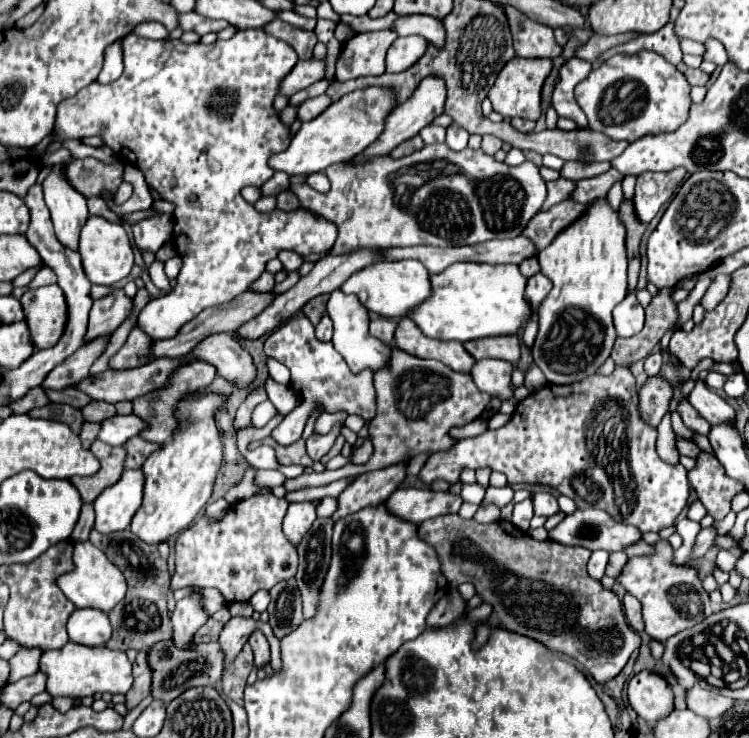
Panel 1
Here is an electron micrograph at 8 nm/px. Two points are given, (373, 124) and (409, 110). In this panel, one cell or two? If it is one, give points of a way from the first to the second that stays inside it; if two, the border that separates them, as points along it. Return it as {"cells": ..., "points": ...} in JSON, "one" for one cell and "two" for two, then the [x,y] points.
{"cells":"two","points":[[353,160],[382,135],[387,125],[388,117],[399,104]]}

